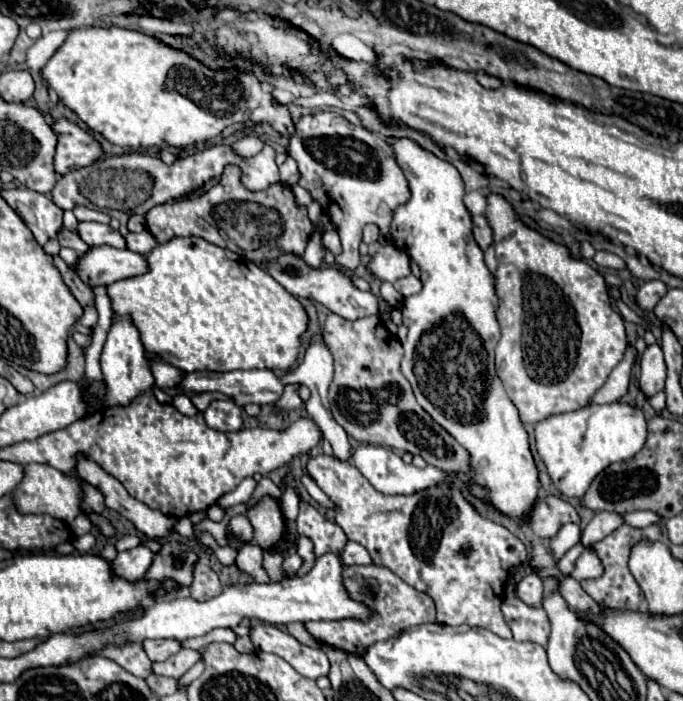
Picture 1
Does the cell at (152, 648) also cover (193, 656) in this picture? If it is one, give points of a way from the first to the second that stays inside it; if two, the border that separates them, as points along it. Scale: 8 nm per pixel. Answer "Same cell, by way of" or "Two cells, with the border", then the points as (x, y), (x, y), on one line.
Two cells, with the border (153, 663), (163, 662), (164, 660), (170, 658), (170, 656), (176, 655), (181, 649), (183, 649)

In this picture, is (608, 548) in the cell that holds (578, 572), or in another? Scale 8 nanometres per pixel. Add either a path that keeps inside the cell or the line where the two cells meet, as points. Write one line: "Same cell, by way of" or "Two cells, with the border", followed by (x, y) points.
Two cells, with the border (581, 583), (582, 580), (600, 578), (600, 576), (604, 574), (604, 565), (601, 563), (600, 557), (596, 554), (596, 551), (593, 547)

